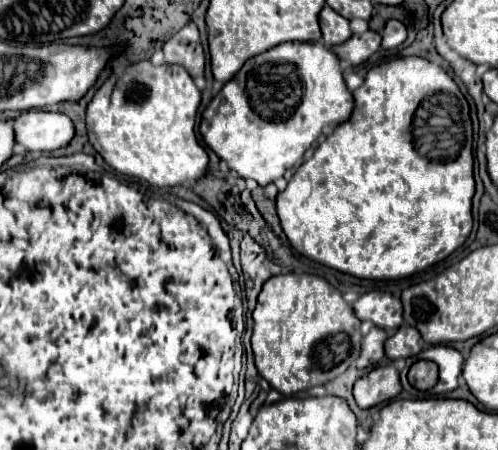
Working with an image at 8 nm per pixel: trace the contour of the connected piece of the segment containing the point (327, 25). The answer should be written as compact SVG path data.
M324 6L320 12L320 28L322 28L322 38L328 48L338 46L338 44L346 42L346 38L352 36L350 22L328 6Z

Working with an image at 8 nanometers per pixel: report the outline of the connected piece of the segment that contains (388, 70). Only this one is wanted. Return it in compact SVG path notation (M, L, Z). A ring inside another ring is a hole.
M396 58L390 62L384 62L380 66L374 66L364 84L354 90L354 112L348 122L340 124L330 136L320 134L312 146L304 152L302 160L298 160L292 168L284 172L282 178L288 182L286 190L276 196L276 212L282 222L282 230L288 236L294 250L298 250L302 256L324 264L328 268L334 268L338 272L356 276L356 278L368 278L368 280L398 280L412 276L416 272L426 270L432 264L442 262L448 258L458 246L462 246L472 230L472 196L474 196L474 158L472 158L472 120L470 120L470 106L466 96L460 92L458 84L448 76L444 68L438 64L426 60L426 58Z

